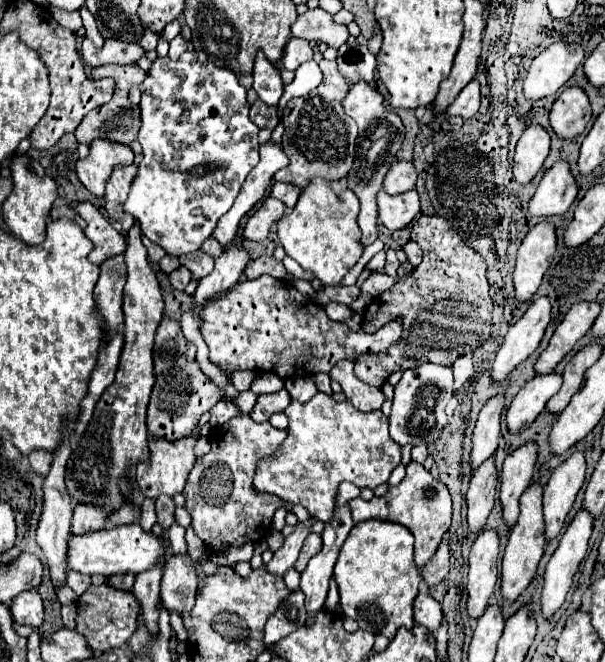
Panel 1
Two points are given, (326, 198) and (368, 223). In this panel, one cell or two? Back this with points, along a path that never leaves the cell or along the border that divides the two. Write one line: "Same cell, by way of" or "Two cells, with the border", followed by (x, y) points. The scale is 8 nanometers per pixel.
Two cells, with the border (344, 185), (355, 192), (360, 203), (357, 223), (361, 230), (360, 242), (364, 248)

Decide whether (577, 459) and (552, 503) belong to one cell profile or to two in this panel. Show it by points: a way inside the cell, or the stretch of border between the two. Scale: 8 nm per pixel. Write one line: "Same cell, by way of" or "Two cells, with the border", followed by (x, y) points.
Same cell, by way of (562, 483)

